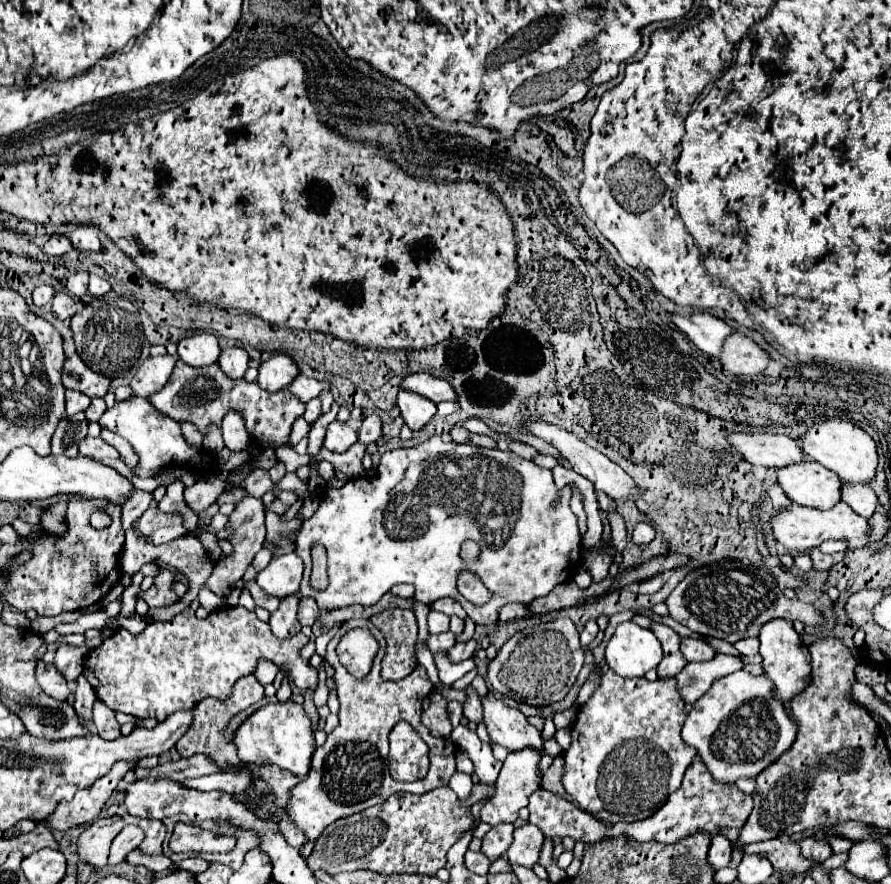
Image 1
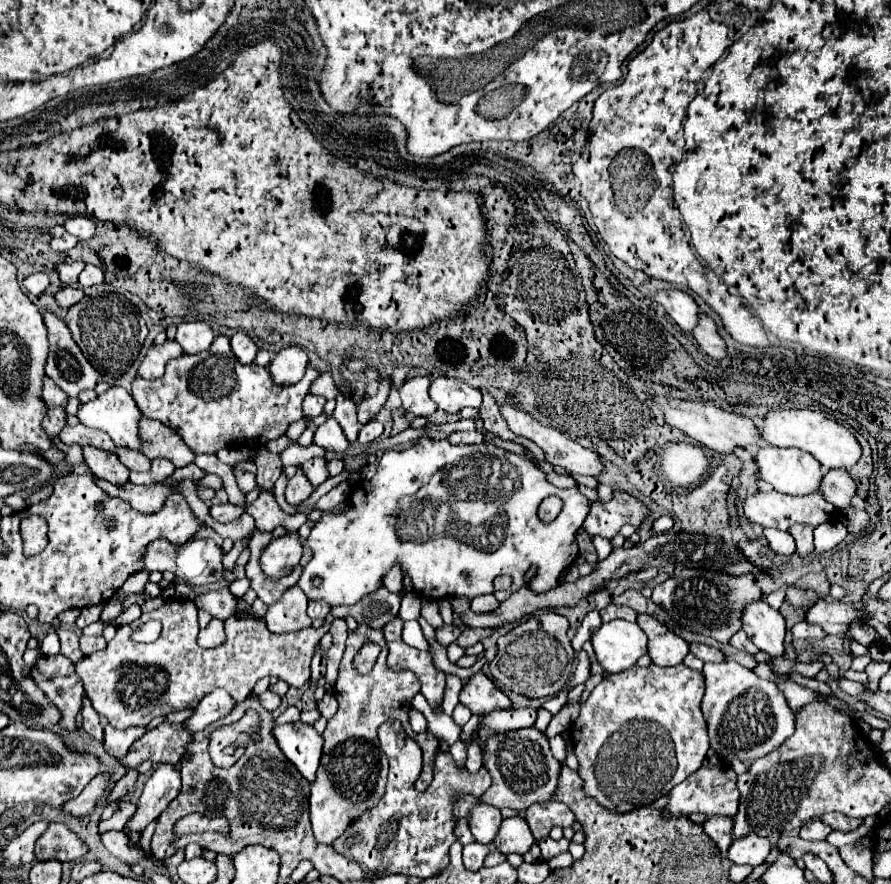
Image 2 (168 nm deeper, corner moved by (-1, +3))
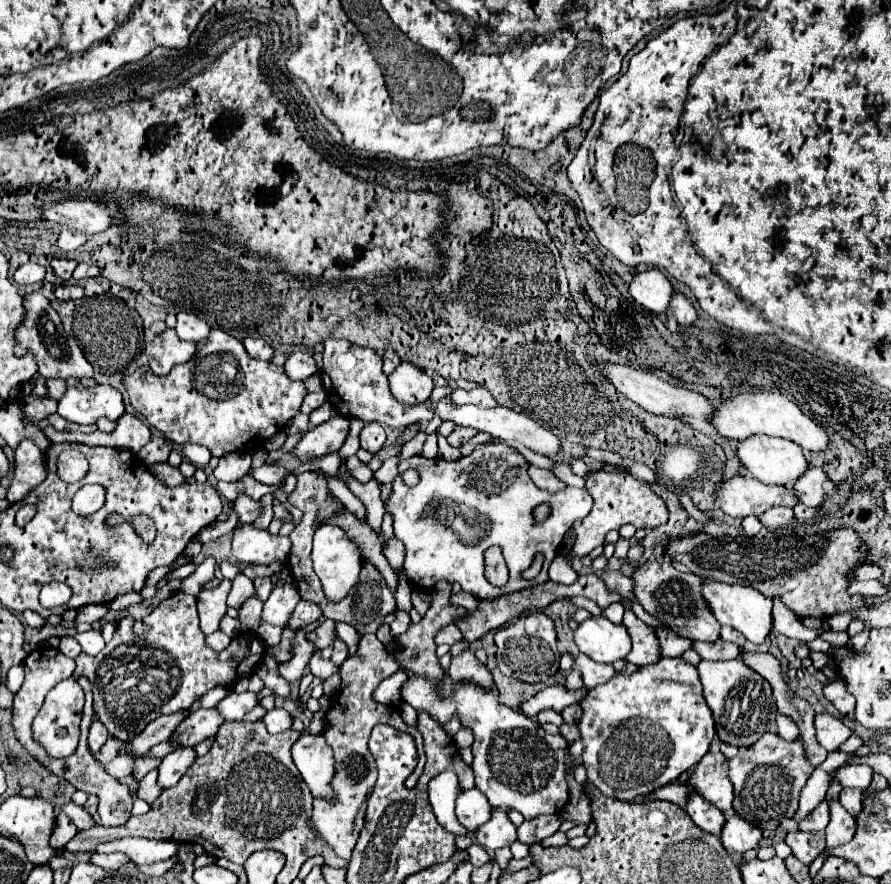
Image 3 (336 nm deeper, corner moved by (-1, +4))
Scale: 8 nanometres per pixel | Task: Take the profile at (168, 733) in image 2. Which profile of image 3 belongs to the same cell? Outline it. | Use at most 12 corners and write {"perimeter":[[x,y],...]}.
{"perimeter":[[217,707],[193,711],[173,733],[179,745],[199,745],[223,725]]}

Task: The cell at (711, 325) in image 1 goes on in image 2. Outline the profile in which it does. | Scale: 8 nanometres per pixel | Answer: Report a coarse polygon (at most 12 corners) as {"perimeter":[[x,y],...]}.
{"perimeter":[[681,290],[651,296],[663,304],[683,334],[693,334],[699,322],[695,300]]}

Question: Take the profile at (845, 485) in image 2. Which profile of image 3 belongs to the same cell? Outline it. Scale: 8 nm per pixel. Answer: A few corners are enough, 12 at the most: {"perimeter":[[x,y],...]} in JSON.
{"perimeter":[[809,467],[793,485],[795,497],[817,507],[827,473]]}

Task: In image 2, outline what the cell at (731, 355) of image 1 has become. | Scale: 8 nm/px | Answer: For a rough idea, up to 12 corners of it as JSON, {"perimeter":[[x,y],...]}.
{"perimeter":[[707,314],[693,338],[715,362],[729,358],[727,344]]}

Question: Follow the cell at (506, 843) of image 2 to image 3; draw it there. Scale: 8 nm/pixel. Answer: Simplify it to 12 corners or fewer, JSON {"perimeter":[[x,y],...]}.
{"perimeter":[[503,811],[475,831],[481,847],[495,851],[517,839],[517,829]]}

